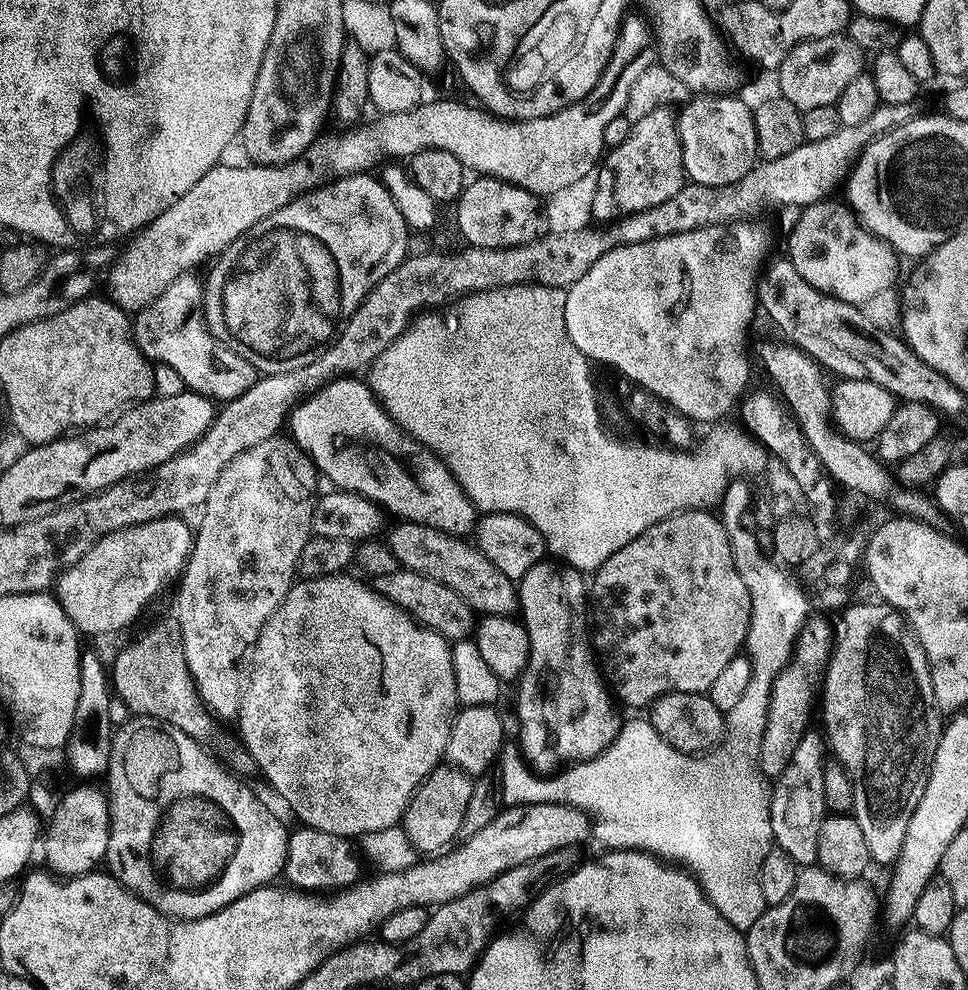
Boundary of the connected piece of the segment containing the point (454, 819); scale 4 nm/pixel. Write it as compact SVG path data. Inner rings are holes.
M441 762L434 770L430 770L430 774L417 786L416 792L406 806L402 821L406 838L410 838L412 847L417 853L443 853L457 839L455 836L459 834L460 827L468 816L468 803L472 800L472 784L474 784L473 777L466 775L461 768Z

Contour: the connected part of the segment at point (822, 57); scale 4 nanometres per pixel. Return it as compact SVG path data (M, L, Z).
M846 34L814 38L794 46L780 63L779 95L786 97L801 113L814 110L814 106L830 106L846 90L846 85L854 82L865 71L866 56L860 47L853 43Z

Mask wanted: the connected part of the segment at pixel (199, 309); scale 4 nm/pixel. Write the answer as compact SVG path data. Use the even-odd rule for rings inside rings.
M191 271L182 272L154 303L135 313L130 336L146 361L165 364L178 379L184 380L185 389L201 392L216 402L227 402L250 390L258 373L255 366L242 359L237 359L236 365L228 364L228 349L208 329L204 318L204 284L201 277L199 280L192 275Z

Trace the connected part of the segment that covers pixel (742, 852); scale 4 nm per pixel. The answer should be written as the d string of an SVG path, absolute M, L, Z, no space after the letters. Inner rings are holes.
M647 718L640 720L628 720L619 725L618 731L614 739L608 743L602 751L596 756L591 756L587 760L577 760L565 772L560 772L557 776L553 774L544 775L534 770L533 766L524 759L521 749L515 743L508 742L501 747L498 753L498 768L500 764L500 796L505 801L505 805L513 804L569 804L574 808L581 808L583 812L587 812L592 821L592 836L603 847L608 850L635 850L638 852L650 852L653 856L659 856L668 862L675 862L677 865L683 866L691 875L695 876L696 881L700 884L700 888L704 891L704 897L718 910L718 914L722 914L722 918L726 918L726 922L730 922L730 926L746 930L756 919L764 912L766 907L762 898L762 890L756 881L756 872L760 868L762 858L766 858L766 854L771 852L774 847L772 839L772 831L768 823L770 822L770 799L769 785L764 782L759 771L744 772L744 776L740 776L740 772L736 772L736 776L732 776L732 772L724 772L724 764L720 764L720 772L716 772L716 756L720 756L720 751L715 747L705 754L689 754L680 752L674 746L670 746L665 741L660 744L663 736L658 734L658 730L654 730L654 726Z

